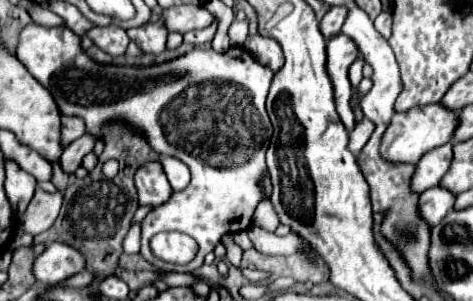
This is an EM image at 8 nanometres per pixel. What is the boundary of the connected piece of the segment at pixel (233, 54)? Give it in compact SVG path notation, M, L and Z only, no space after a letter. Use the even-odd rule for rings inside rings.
M29 23L19 31L17 43L17 59L29 69L29 73L55 97L63 115L79 115L85 119L87 131L101 137L103 123L113 119L123 119L131 127L141 129L147 137L147 143L159 155L171 155L181 159L191 171L191 183L175 193L171 201L161 205L161 209L153 209L147 219L141 221L141 249L139 255L147 259L151 265L173 271L173 267L181 267L179 271L193 273L203 265L203 259L213 247L219 243L221 235L229 231L241 231L251 225L253 209L259 201L263 201L259 179L267 171L265 165L265 149L269 147L269 133L273 133L271 121L265 111L265 97L269 91L269 83L273 79L273 71L269 67L257 65L253 55L247 49L231 47L227 53L215 53L213 49L195 47L191 53L173 59L169 63L153 65L153 67L115 67L115 65L97 65L87 57L81 49L81 39L69 27L43 27L37 23ZM165 229L175 229L193 237L199 245L195 259L187 265L173 265L157 259L149 249L149 239Z

